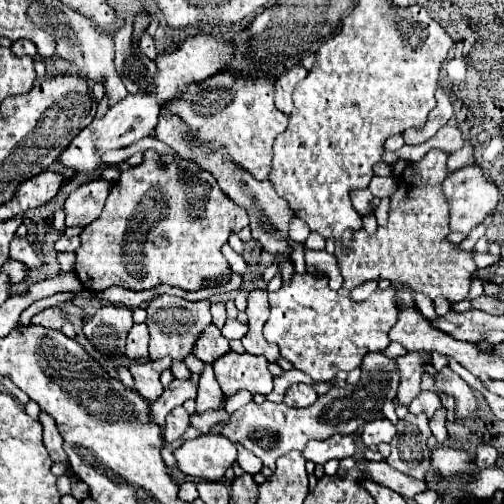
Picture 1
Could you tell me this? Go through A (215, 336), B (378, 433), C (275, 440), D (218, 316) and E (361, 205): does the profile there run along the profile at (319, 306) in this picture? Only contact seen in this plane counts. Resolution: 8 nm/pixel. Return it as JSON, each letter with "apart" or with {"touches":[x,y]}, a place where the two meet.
{"A":"apart","B":"apart","C":{"touches":[366,354]},"D":"apart","E":"apart"}

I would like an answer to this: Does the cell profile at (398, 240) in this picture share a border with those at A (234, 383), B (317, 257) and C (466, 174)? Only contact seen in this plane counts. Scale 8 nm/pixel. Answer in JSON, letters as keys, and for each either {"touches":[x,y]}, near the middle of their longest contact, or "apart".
{"A":"apart","B":{"touches":[339,269]},"C":{"touches":[447,200]}}

